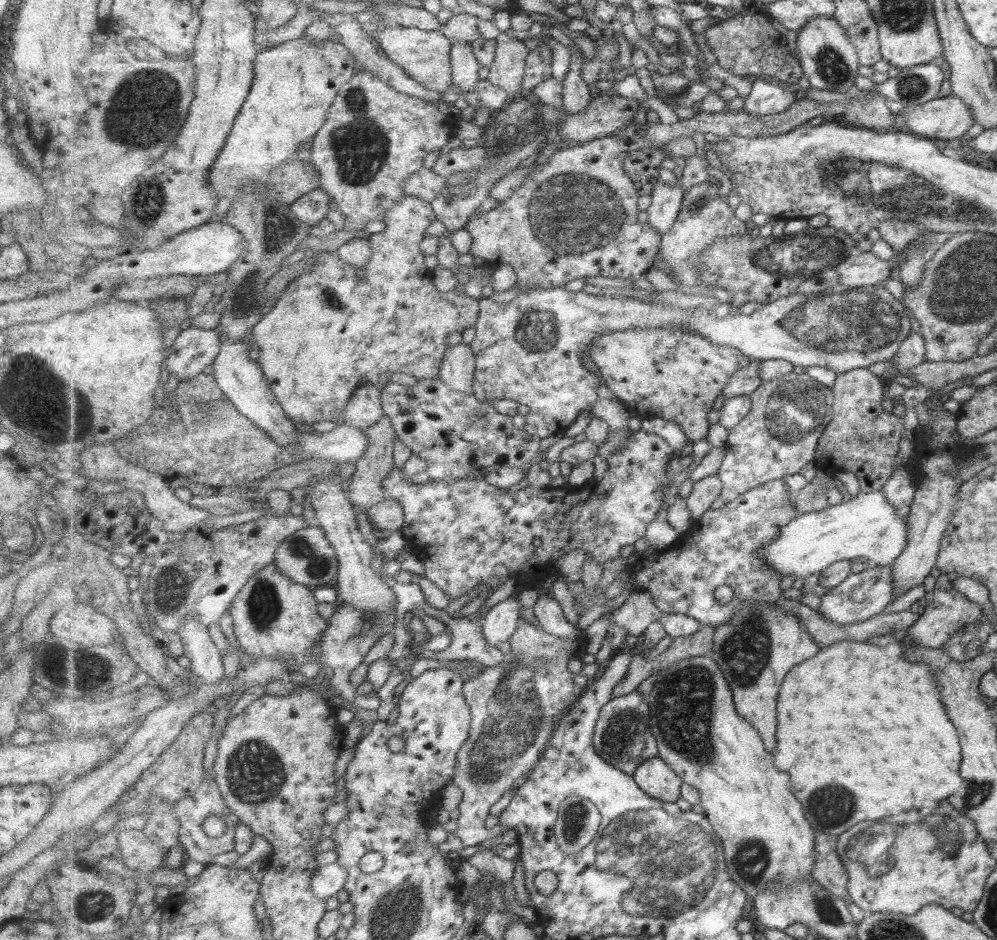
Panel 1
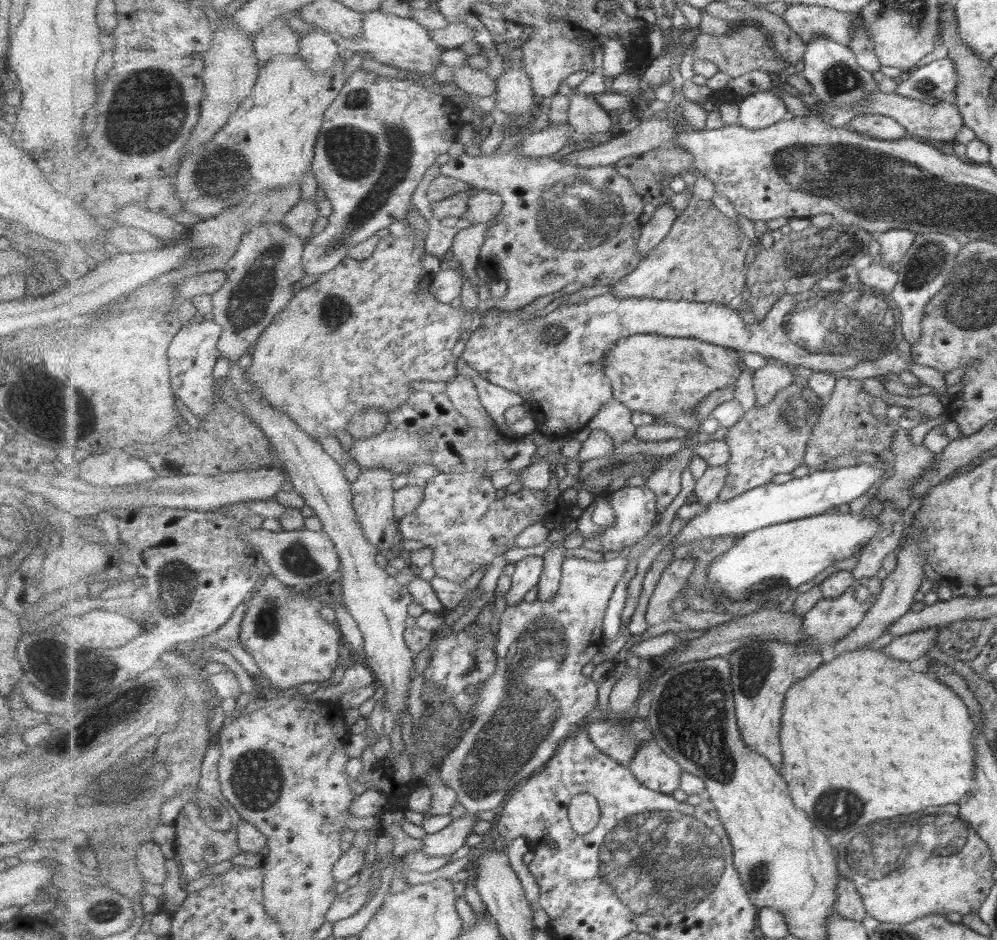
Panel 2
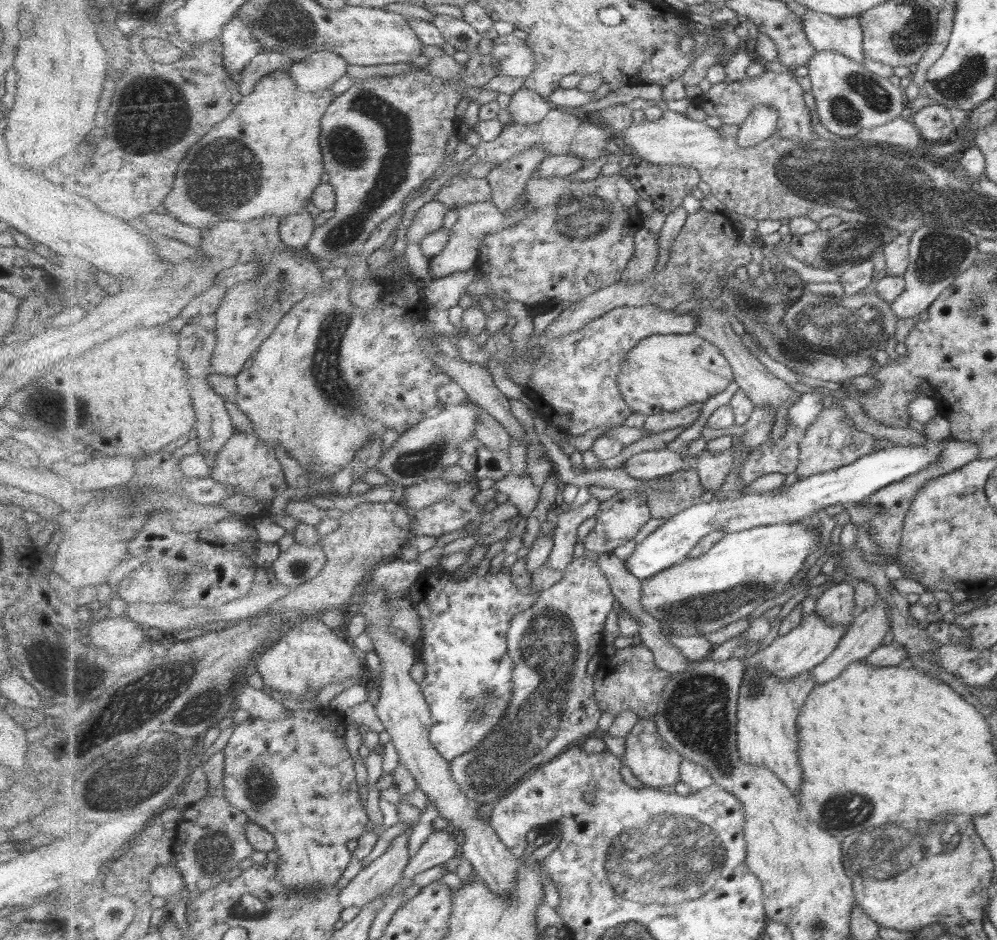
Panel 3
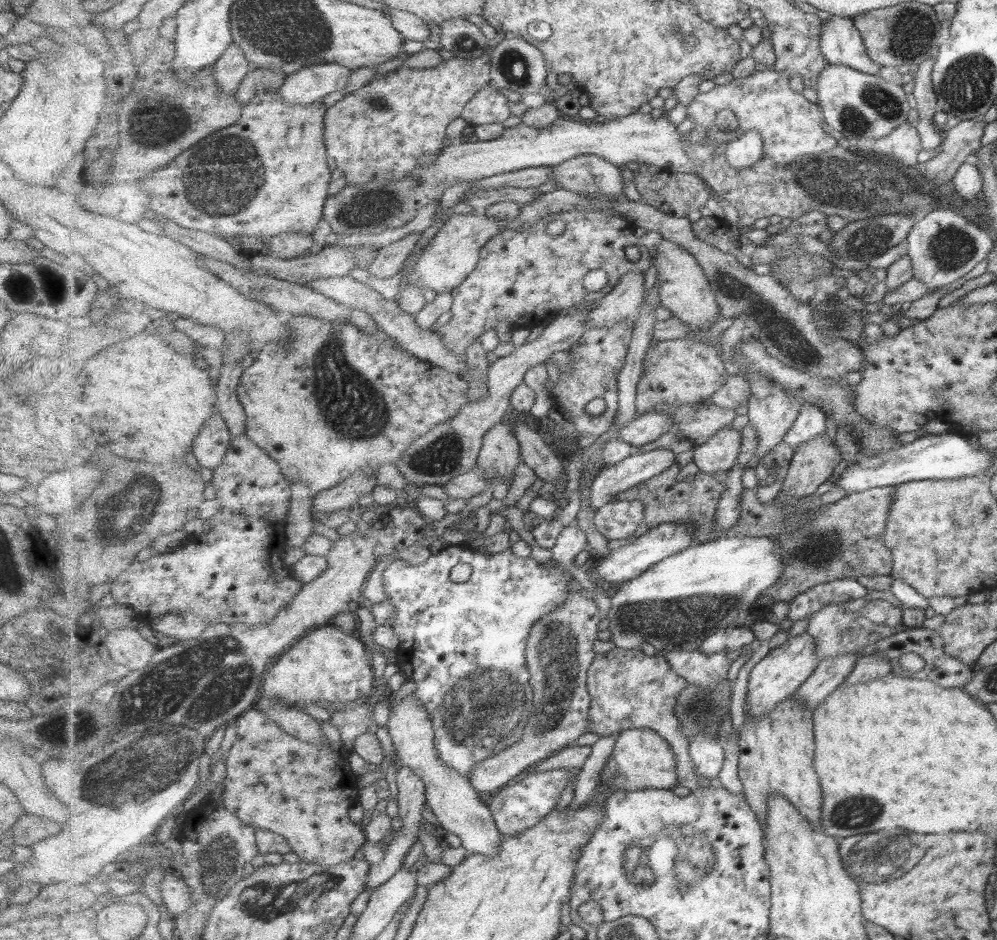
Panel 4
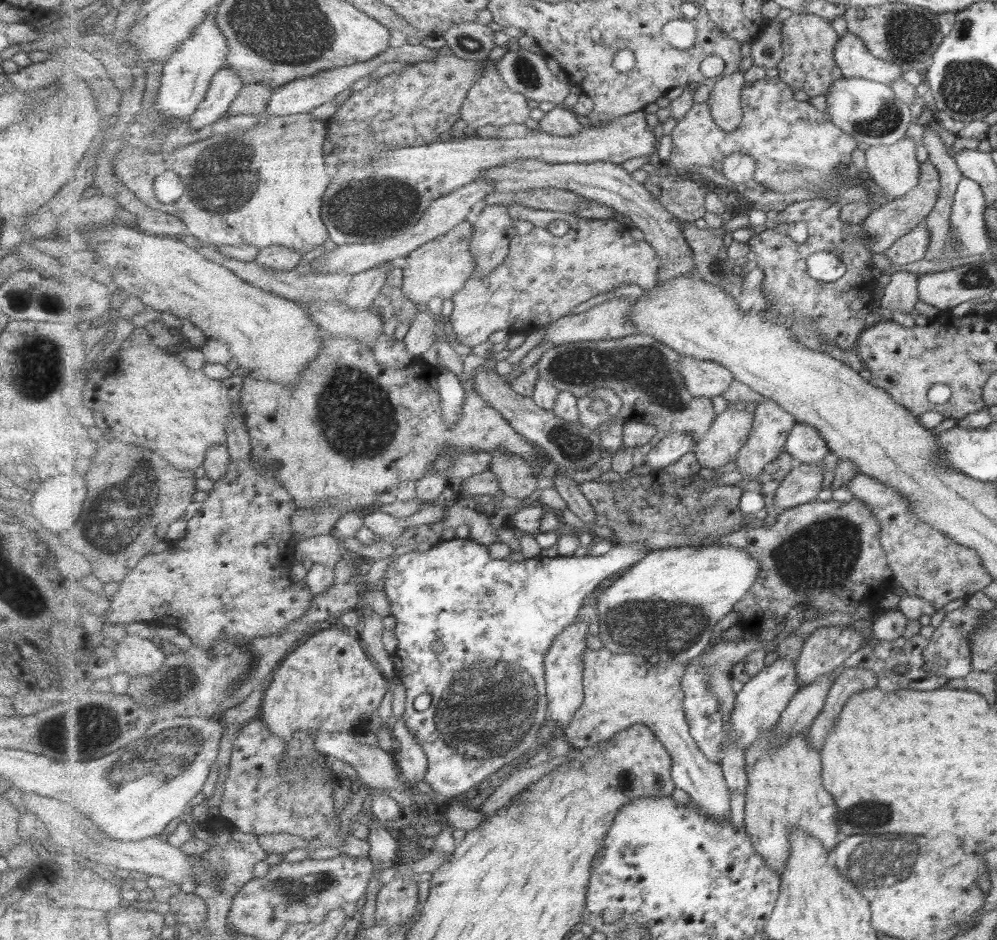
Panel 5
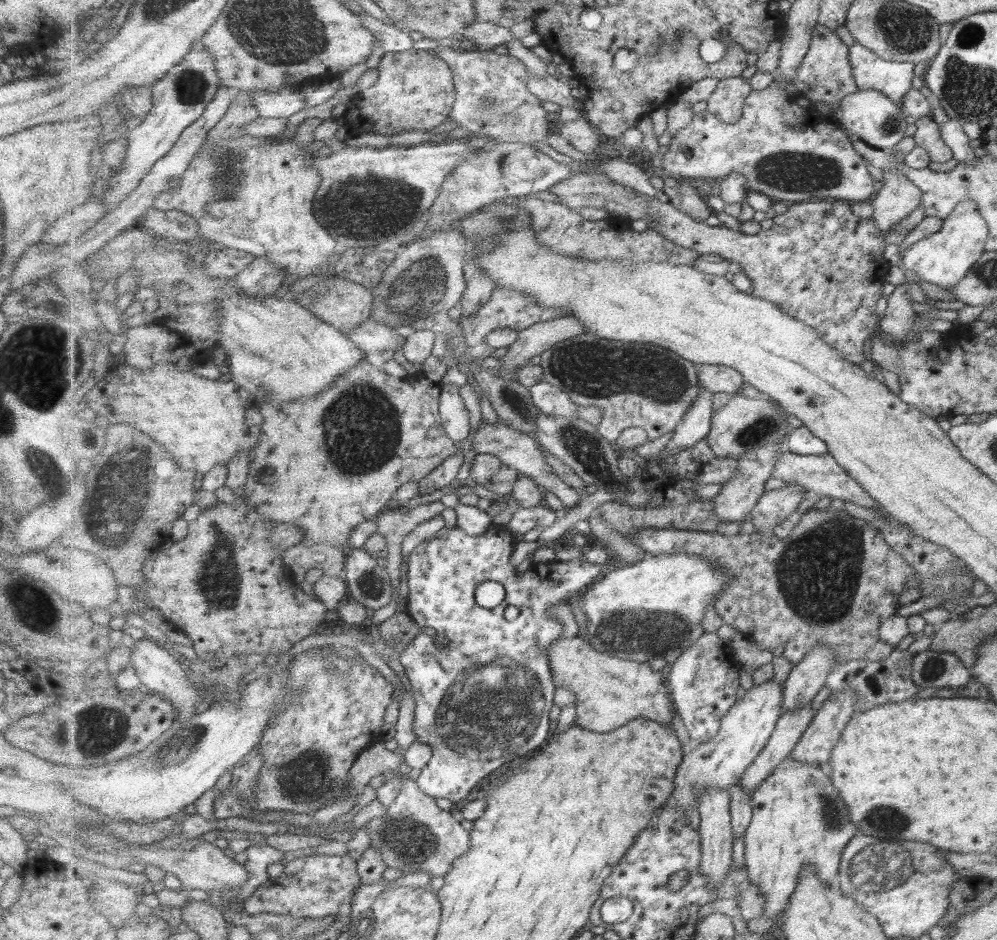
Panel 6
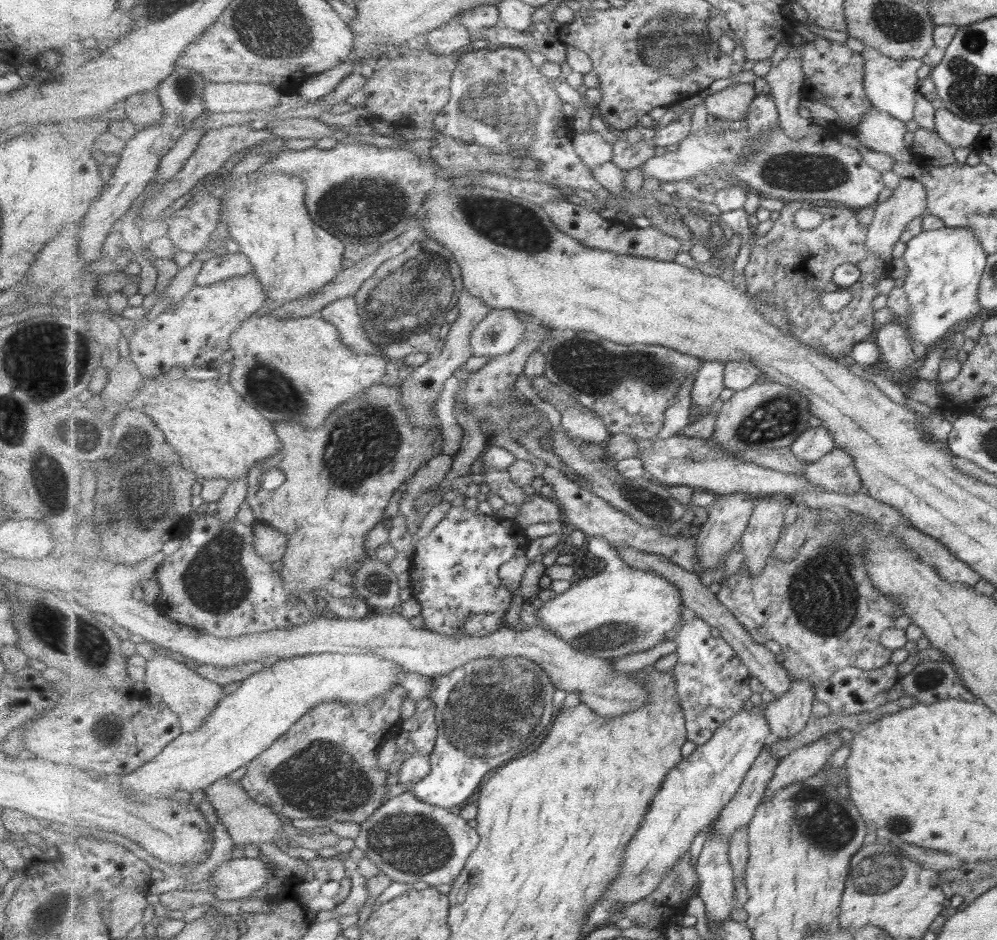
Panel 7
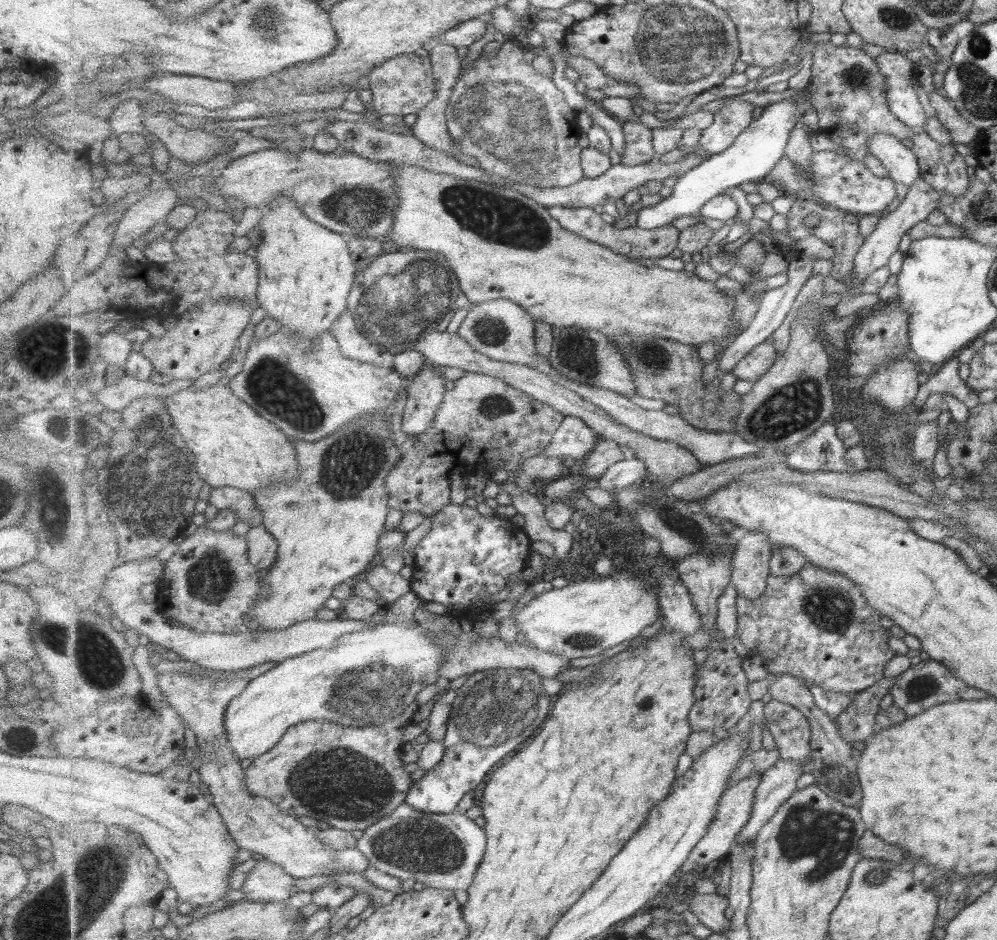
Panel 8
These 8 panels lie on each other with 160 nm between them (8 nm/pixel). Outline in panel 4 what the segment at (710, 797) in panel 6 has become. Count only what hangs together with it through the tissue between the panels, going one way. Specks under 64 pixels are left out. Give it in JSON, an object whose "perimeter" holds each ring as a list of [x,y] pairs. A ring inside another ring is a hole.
{"perimeter":[[[617,646],[606,654],[596,654],[588,673],[588,690],[592,696],[592,725],[588,732],[599,737],[616,737],[628,729],[655,730],[671,743],[676,754],[679,785],[691,792],[701,788],[715,788],[718,781],[702,778],[696,771],[689,750],[691,739],[685,735],[681,720],[676,715],[677,700],[681,690],[687,686],[689,682],[673,671],[672,664],[663,654],[647,656],[639,648],[627,650]]]}

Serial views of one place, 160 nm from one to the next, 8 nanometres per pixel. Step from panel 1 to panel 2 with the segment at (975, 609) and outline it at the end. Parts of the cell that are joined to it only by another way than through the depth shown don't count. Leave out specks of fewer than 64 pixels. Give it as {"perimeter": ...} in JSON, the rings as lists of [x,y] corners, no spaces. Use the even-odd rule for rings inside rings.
{"perimeter":[[[938,629],[918,630],[898,637],[893,636],[889,644],[880,649],[881,654],[897,659],[899,662],[910,663],[925,655],[928,648],[935,644]]]}

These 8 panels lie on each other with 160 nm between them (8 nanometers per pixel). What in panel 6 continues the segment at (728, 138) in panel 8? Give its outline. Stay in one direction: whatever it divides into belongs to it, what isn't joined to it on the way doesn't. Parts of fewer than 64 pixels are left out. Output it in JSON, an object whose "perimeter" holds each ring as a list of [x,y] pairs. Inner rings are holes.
{"perimeter":[[[741,75],[720,79],[716,89],[707,99],[707,110],[723,122],[735,124],[741,120],[744,104],[752,92],[753,85],[750,79]]]}

